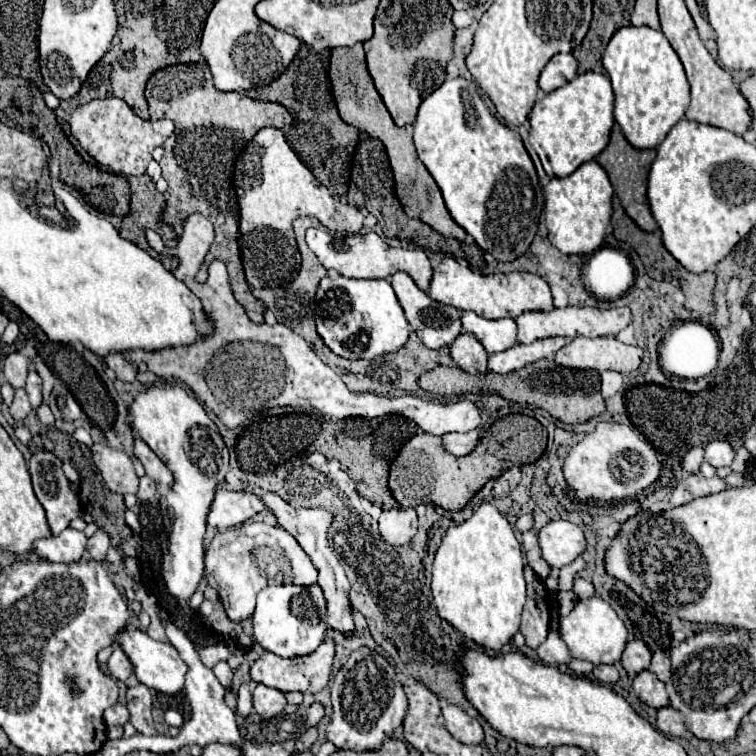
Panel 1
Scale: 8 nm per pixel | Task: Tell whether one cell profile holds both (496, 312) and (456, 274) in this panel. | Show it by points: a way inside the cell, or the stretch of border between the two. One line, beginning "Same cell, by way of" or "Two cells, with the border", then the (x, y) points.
Same cell, by way of (476, 289)

